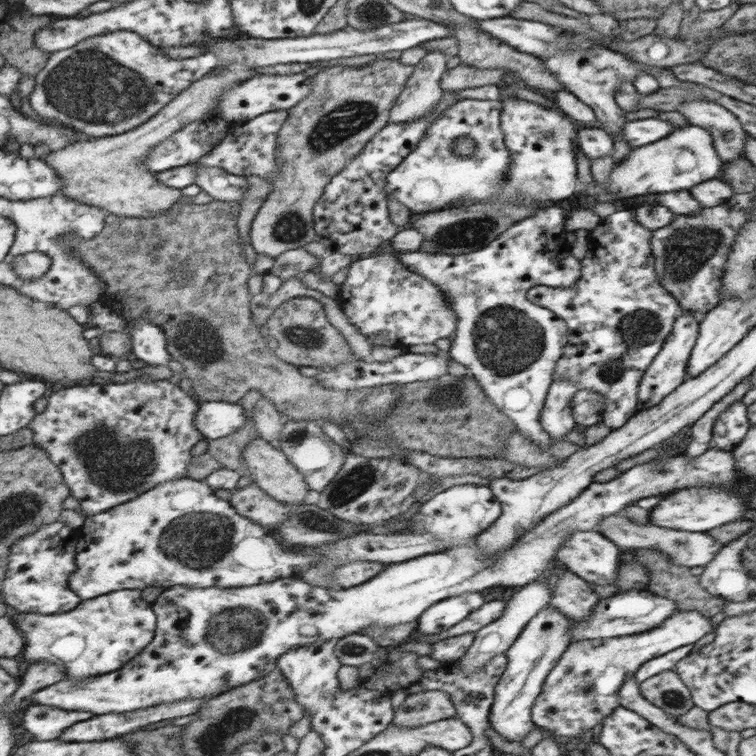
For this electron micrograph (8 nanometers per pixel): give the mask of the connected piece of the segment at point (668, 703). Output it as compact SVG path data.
M669 670L640 683L640 693L665 713L682 716L694 706L691 691L675 670Z

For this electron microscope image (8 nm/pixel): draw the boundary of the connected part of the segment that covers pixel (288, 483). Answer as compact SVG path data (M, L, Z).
M262 436L256 438L248 450L244 452L244 459L248 464L251 473L256 477L256 483L263 488L268 495L274 496L284 504L306 505L306 500L313 491L311 485L307 482L307 477L293 464L291 457L284 452L282 448L275 448Z

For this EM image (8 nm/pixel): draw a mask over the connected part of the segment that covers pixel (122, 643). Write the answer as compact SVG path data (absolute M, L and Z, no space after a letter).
M126 589L84 600L80 608L66 614L27 614L13 610L11 615L27 640L24 652L27 664L36 661L59 664L68 669L66 679L84 679L119 671L154 642L158 630L155 606L144 600L142 590Z

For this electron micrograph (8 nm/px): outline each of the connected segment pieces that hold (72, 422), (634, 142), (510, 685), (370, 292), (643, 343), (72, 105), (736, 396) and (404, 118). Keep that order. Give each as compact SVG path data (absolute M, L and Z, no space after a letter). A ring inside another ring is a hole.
M141 374L128 383L76 385L53 393L48 400L46 410L38 413L32 422L34 446L48 451L63 469L67 484L87 517L127 504L172 480L189 478L195 460L192 450L202 439L208 438L196 421L202 401L194 400L188 391L169 379L151 380Z
M658 117L644 118L629 122L623 131L623 140L634 147L646 146L656 141L666 139L666 136L675 132L677 128L666 120Z
M544 608L526 624L512 646L506 651L509 663L495 685L495 702L490 706L490 727L509 741L518 741L522 734L534 728L530 708L543 692L546 678L556 667L567 647L571 646L572 619L556 608Z
M372 253L367 258L351 262L348 277L339 286L337 301L350 324L356 326L370 345L402 347L403 349L434 344L440 338L452 338L458 330L458 316L451 302L444 298L438 285L426 277L412 273L402 260L387 253Z
M630 209L620 210L614 212L614 214L610 214L610 216L600 218L598 226L588 231L588 252L583 259L583 276L580 277L579 282L570 288L567 286L556 286L542 289L536 286L532 287L530 291L527 291L527 296L532 303L550 309L558 318L562 318L562 320L566 321L570 329L570 338L568 339L566 350L563 352L562 358L556 363L554 378L560 379L560 377L568 377L568 379L578 381L582 389L592 389L598 393L602 393L602 395L604 395L604 405L606 405L606 408L604 408L604 412L602 412L603 417L600 418L600 420L605 426L610 427L612 430L623 427L624 424L627 423L627 420L636 413L639 404L639 387L642 386L644 372L647 371L648 366L650 366L650 363L655 359L655 356L663 350L663 344L670 337L671 331L674 330L675 320L680 316L679 300L674 299L672 293L668 292L668 289L659 283L659 277L654 268L656 257L652 254L650 246L652 234L653 230L641 225L639 221L635 219L633 210Z
M119 30L86 39L72 49L54 53L47 68L36 78L36 87L30 102L41 116L56 118L68 128L72 127L95 139L102 139L122 135L146 125L174 102L178 95L202 80L208 73L212 73L218 66L222 66L218 54L204 53L196 58L174 60L139 33Z
M750 377L743 380L739 386L732 390L731 394L724 396L720 399L720 402L716 403L707 414L704 414L698 422L692 425L691 440L684 451L684 455L688 458L698 458L700 454L704 454L704 451L712 448L712 428L716 418L724 412L734 402L741 402L742 397L748 390L752 388L752 381Z
M427 52L414 67L415 74L408 79L406 89L391 108L393 124L407 124L422 115L428 115L438 106L444 93L440 87L440 78L447 72L448 59L444 52Z

